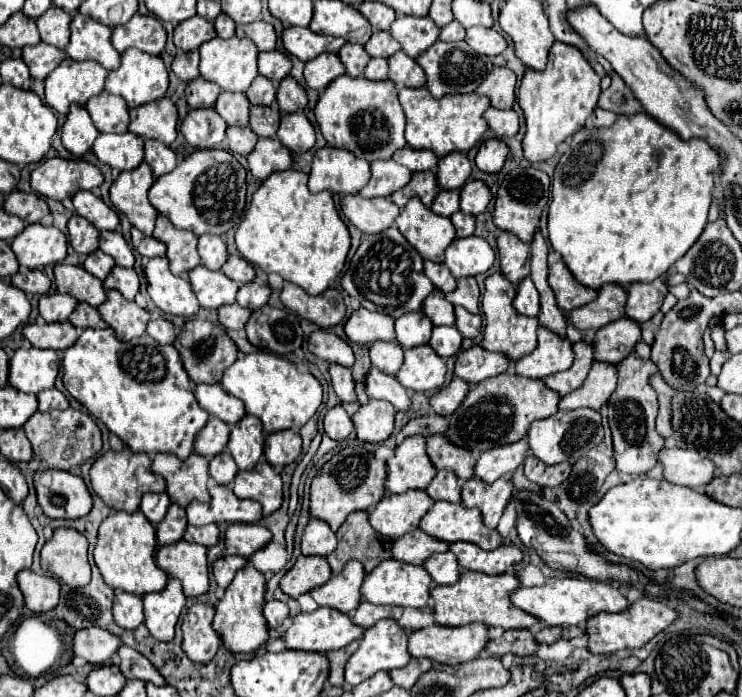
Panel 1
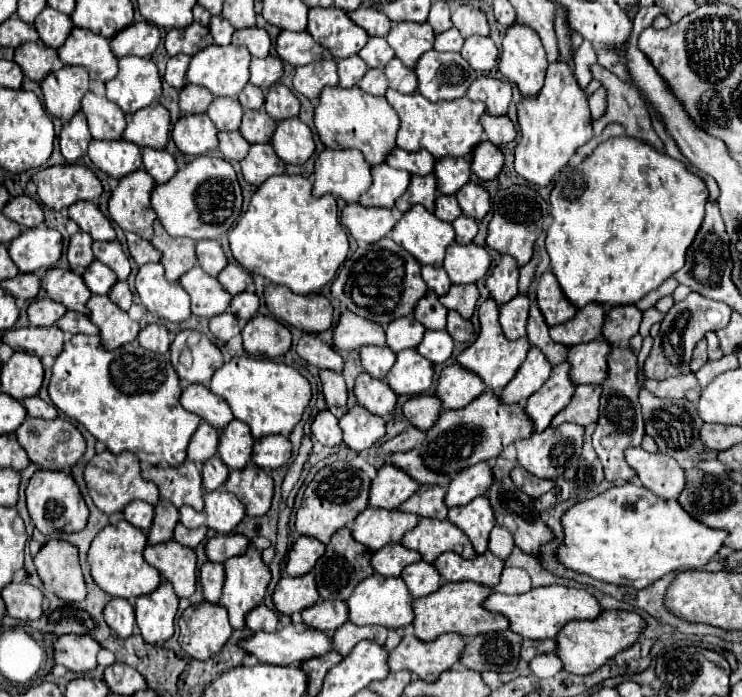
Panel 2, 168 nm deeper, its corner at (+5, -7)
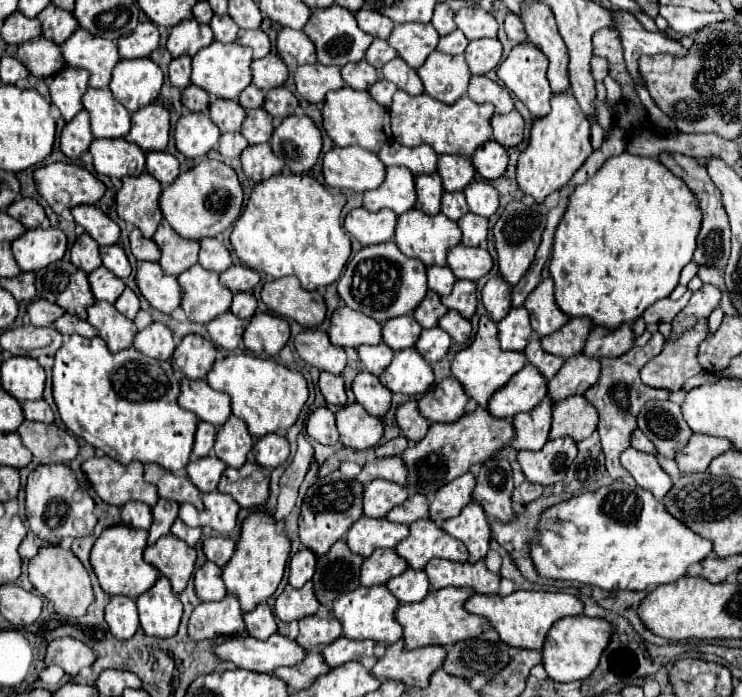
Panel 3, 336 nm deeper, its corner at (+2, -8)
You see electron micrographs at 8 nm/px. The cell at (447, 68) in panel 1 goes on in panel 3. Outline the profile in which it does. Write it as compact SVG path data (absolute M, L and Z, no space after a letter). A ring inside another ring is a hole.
M439 50L429 54L417 72L423 80L425 92L443 104L453 104L465 96L471 80L469 66L461 54L449 56Z

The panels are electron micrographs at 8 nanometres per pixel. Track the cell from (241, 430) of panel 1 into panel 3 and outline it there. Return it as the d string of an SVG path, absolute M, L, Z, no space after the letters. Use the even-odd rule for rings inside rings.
M231 416L223 426L221 432L217 432L215 438L215 456L221 458L231 468L241 468L247 460L249 450L253 448L251 434L247 430L247 424L243 420Z

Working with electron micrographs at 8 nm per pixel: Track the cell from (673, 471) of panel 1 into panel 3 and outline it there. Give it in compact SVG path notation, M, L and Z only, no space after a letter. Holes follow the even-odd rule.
M627 448L621 456L621 464L625 470L631 472L637 484L649 490L657 500L663 500L673 486L669 474L659 466L657 458L651 454L639 452L635 448Z

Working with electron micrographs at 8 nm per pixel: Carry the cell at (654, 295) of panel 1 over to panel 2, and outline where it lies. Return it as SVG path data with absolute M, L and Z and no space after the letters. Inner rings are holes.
M634 305L610 307L602 325L602 339L610 345L626 345L636 333L642 321L642 313Z

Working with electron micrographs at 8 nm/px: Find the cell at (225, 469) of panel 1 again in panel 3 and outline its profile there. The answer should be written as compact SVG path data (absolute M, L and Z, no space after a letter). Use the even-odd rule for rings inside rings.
M205 456L203 460L197 460L197 462L189 462L187 466L187 472L189 472L189 478L191 482L201 490L201 492L211 492L211 490L217 490L217 484L223 476L223 470L227 466L217 458L217 456Z

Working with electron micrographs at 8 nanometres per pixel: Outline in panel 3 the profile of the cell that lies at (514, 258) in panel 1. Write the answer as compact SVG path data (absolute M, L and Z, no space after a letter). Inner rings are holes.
M495 276L485 284L481 292L481 300L495 322L499 322L511 310L511 292L513 286L503 282L501 276Z

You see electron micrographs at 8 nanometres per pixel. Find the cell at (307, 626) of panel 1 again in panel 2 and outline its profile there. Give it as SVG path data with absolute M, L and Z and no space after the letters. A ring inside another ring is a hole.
M290 623L286 627L278 627L274 633L252 633L248 639L238 641L238 647L244 649L248 655L254 655L260 663L266 665L300 665L306 659L312 657L320 657L324 653L328 653L330 647L330 637L322 631L316 631L304 623Z

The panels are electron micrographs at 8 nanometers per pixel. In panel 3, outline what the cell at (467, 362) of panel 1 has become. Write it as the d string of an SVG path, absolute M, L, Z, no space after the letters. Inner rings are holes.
M443 378L435 388L425 392L419 400L419 412L429 422L455 422L465 414L469 396L459 380Z

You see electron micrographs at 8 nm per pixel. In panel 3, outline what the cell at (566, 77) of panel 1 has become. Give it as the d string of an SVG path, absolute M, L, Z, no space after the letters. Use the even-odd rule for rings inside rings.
M559 92L551 96L551 112L543 118L533 120L531 138L525 152L517 160L517 182L519 188L533 196L537 202L543 202L545 196L565 186L571 176L581 168L585 158L593 152L591 148L591 120L581 110L579 102L571 92Z

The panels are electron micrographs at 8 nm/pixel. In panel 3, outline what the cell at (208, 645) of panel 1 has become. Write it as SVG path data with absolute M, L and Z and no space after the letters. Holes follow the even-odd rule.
M225 596L219 602L201 602L187 626L189 638L195 642L211 640L219 636L239 636L245 632L243 614L235 596Z

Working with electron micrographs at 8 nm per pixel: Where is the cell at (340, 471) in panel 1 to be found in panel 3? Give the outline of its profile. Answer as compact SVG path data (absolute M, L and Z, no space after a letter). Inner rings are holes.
M341 470L319 478L307 490L299 516L299 538L303 546L311 548L317 556L323 556L337 540L341 540L351 524L363 516L363 488L365 486L357 478L345 476Z

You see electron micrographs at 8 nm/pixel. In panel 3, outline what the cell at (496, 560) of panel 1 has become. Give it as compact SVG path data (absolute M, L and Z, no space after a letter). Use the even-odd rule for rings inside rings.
M429 560L425 572L431 580L431 588L439 590L443 586L467 586L477 594L497 594L501 576L487 570L485 560L471 562L451 562L451 560Z

